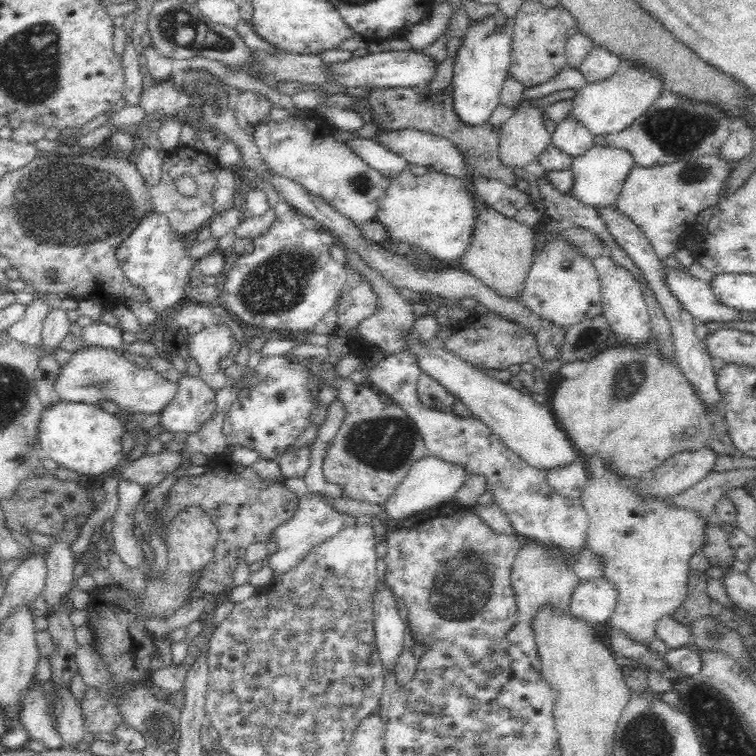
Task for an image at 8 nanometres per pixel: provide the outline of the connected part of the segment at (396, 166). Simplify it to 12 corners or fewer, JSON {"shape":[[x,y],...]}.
{"shape":[[370,138],[347,145],[371,169],[392,180],[408,168],[404,158]]}

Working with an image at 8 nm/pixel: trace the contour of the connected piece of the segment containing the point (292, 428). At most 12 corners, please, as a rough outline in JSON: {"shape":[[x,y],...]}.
{"shape":[[263,358],[224,422],[228,446],[284,453],[323,385],[306,362]]}

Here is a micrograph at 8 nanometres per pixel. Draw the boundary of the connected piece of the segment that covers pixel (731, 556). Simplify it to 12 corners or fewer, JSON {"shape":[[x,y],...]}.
{"shape":[[721,527],[704,528],[700,550],[711,566],[729,570],[735,554]]}

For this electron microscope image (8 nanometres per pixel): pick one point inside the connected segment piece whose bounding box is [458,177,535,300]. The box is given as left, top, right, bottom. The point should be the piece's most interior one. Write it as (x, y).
(500, 251)

